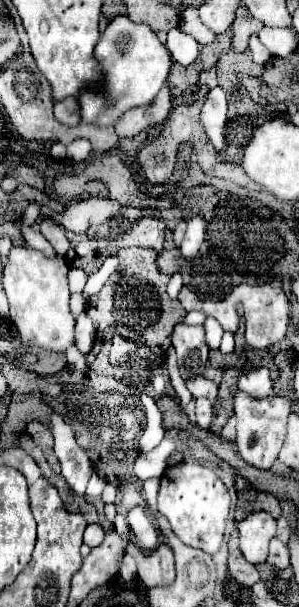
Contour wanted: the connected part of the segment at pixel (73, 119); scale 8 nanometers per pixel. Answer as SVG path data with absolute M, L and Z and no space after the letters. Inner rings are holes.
M64 98L54 104L54 118L64 126L76 126L80 122L76 98Z

